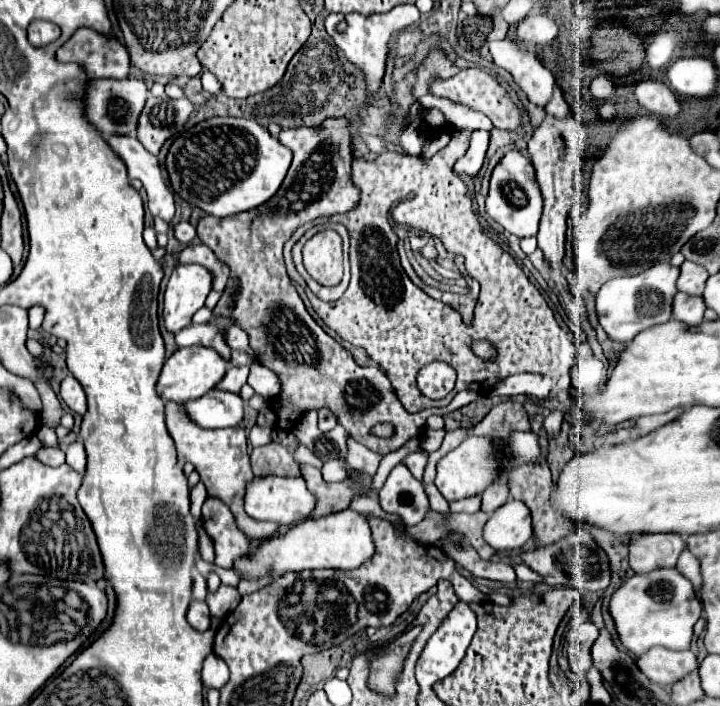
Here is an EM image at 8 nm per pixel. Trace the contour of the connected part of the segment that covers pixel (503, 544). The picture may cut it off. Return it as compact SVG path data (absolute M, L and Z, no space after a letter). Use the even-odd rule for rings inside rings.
M507 501L487 521L485 541L497 553L519 551L531 539L531 515L521 501Z

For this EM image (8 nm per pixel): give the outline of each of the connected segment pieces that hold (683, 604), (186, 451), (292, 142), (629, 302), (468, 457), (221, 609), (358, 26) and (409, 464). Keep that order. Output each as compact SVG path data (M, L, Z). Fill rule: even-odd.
M655 569L653 573L635 573L611 597L613 615L621 643L633 653L643 655L659 645L671 651L685 651L691 645L693 625L703 613L699 595L677 569Z
M171 401L165 405L165 415L167 415L167 429L169 435L175 441L179 463L193 463L195 469L201 475L201 481L207 487L209 495L219 497L229 505L229 509L237 517L239 529L253 539L267 539L277 533L277 525L271 523L259 523L251 517L245 515L243 511L243 489L245 483L251 479L251 461L247 453L247 437L241 427L227 427L227 429L199 429L197 425L191 425L187 417L183 417L183 407L181 405L171 405Z
M345 117L331 119L321 131L281 131L277 139L281 145L293 151L293 163L281 189L267 203L251 211L223 219L213 215L199 219L197 237L217 255L221 263L229 267L227 287L221 293L213 315L231 319L237 327L241 327L249 335L249 347L255 351L257 361L279 375L281 391L273 399L277 429L291 431L303 413L327 407L335 413L337 423L345 427L349 437L375 453L387 455L401 449L409 439L421 437L425 419L429 415L445 416L471 401L477 401L479 395L467 389L457 393L447 407L431 407L419 413L407 413L387 375L377 365L359 367L351 353L347 353L339 341L327 335L313 321L285 271L283 243L303 223L347 213L347 209L355 205L359 193L351 185L353 157L347 137L347 121ZM377 423L391 423L395 433L391 437L373 435L371 429Z
M659 263L639 275L607 281L607 285L603 285L597 293L597 315L601 327L607 331L611 339L629 343L643 329L667 323L671 319L673 295L677 293L675 287L677 277L679 277L679 267L673 267L669 263Z
M515 431L505 441L491 439L483 435L469 435L457 449L447 453L437 463L435 487L447 501L479 497L491 483L503 477L503 473L515 469L517 465L539 465L539 459L547 457L549 449L539 445L539 433L535 431Z
M221 585L217 593L207 593L207 605L211 615L227 615L239 605L239 591L229 585Z
M397 5L387 13L381 15L359 15L359 13L347 13L347 15L335 15L329 13L325 19L325 29L329 37L335 41L335 45L349 57L351 63L363 69L369 81L369 91L375 93L379 87L379 81L385 71L385 57L387 57L387 43L395 31L405 29L407 25L415 23L419 19L419 9L415 5Z
M411 453L401 463L411 471L417 480L421 481L425 469L425 457L427 457L427 453Z

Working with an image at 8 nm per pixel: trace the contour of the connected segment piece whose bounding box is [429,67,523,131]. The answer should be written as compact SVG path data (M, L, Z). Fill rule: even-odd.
M477 67L462 69L455 77L451 79L441 79L441 77L433 77L429 83L429 93L435 97L445 97L453 103L465 105L473 111L481 111L485 113L493 125L497 129L505 129L505 131L517 131L521 127L521 119L523 119L523 109L517 107L511 99L511 95L507 93L507 89L487 71L483 71Z

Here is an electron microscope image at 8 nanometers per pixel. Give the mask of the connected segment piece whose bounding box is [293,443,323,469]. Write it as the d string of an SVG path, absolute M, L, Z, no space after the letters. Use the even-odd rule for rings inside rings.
M301 443L297 445L297 449L295 449L295 453L293 453L293 455L295 455L295 457L297 457L297 461L299 461L299 463L303 463L303 465L305 465L305 463L309 463L309 465L313 465L313 467L317 467L317 469L321 469L321 465L323 465L323 461L319 461L319 459L317 459L311 451L307 451Z

